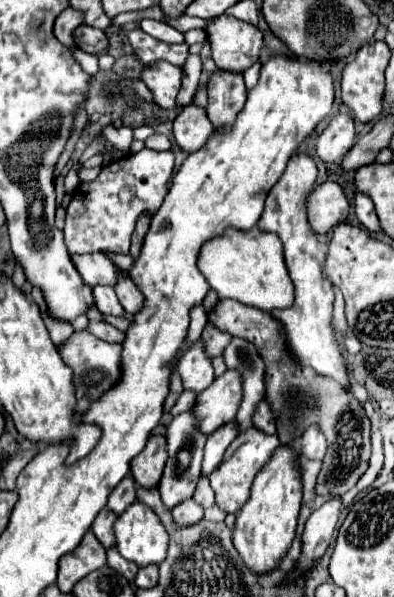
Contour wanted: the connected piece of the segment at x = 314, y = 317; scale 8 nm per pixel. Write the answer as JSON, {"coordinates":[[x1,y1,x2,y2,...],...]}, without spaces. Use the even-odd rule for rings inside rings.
{"coordinates":[[296,153,280,177,280,181,270,189,266,197,266,207,262,213,262,219,258,221,258,227,268,233,276,233,284,245,284,259,288,273,294,281,294,305,288,309,276,309,272,315,282,321,288,347,292,355,298,359,298,363,312,367,316,373,334,377,344,387,350,387,348,373,346,373,346,361,342,357,342,347,334,337,332,331,332,301,334,291,332,283,324,273,324,261,326,251,322,243,318,241,316,233,310,229,306,219,306,201,310,193,316,189,318,169,310,155]]}

